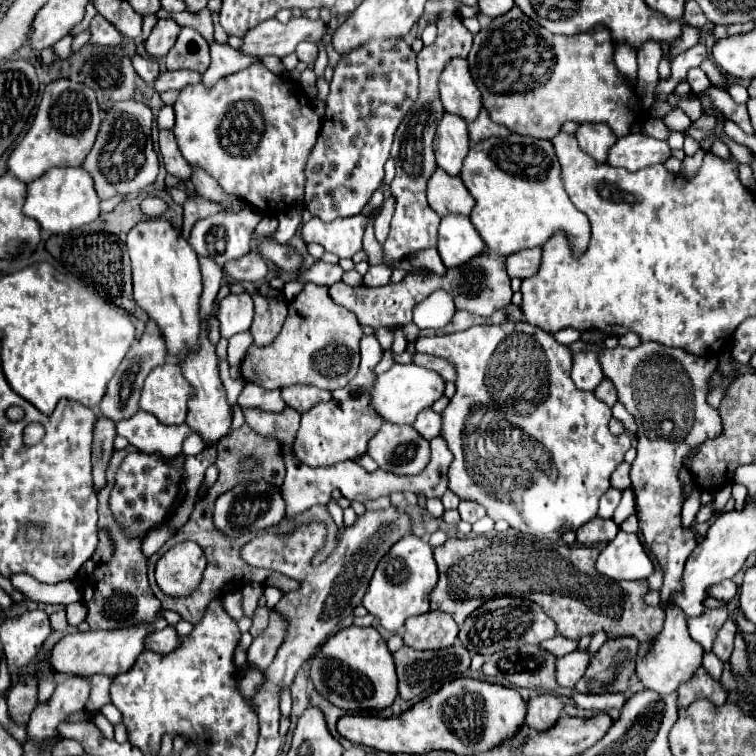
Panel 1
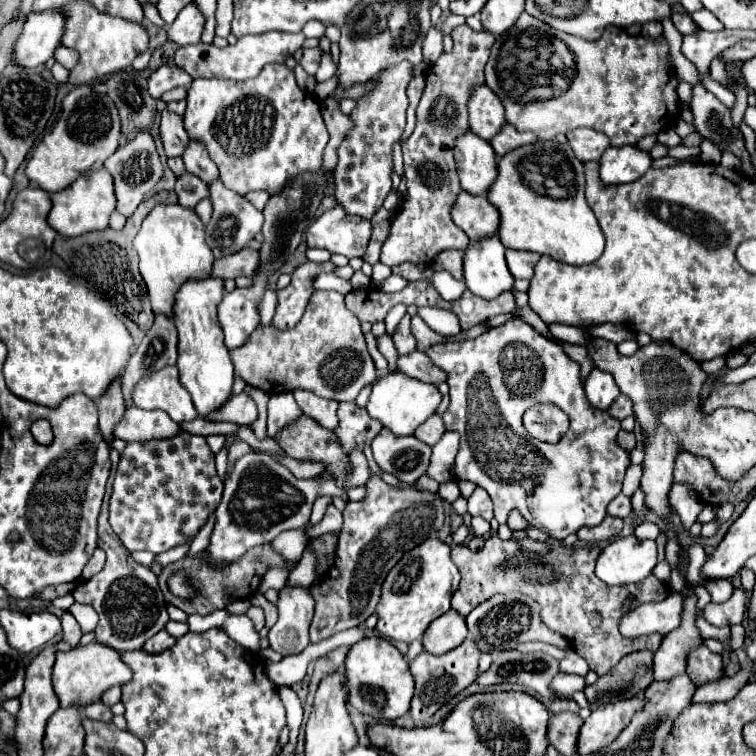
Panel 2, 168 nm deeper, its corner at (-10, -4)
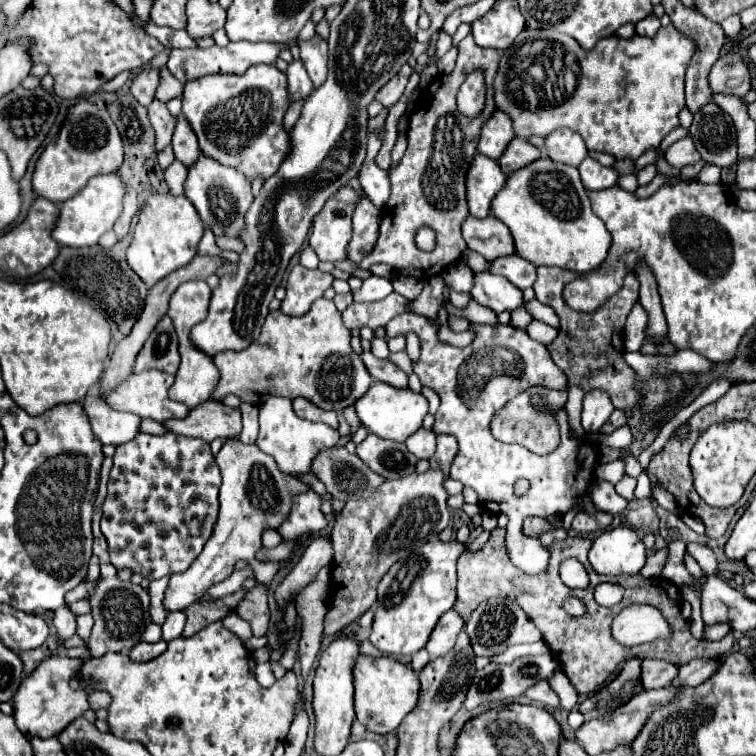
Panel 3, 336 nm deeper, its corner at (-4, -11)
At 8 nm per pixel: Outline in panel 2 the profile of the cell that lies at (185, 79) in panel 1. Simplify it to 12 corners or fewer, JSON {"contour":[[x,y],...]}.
{"contour":[[175,63],[149,77],[149,95],[161,97],[173,87],[189,87],[191,77]]}

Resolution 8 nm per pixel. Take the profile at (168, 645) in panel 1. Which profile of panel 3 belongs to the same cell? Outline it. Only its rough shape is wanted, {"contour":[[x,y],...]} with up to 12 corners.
{"contour":[[139,642],[129,658],[149,662],[163,654],[167,642]]}

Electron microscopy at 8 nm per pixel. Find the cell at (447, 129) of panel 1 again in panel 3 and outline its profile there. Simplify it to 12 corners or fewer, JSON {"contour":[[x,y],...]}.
{"contour":[[477,154],[467,172],[467,204],[489,216],[505,174],[495,160]]}

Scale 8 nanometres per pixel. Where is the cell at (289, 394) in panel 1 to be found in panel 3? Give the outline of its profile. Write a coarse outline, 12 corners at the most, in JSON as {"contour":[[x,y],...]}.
{"contour":[[305,398],[293,400],[299,418],[339,428],[337,412],[323,410]]}

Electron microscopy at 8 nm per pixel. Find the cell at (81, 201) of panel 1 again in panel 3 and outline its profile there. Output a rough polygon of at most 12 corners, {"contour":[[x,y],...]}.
{"contour":[[117,174],[95,176],[61,204],[51,232],[71,248],[95,246],[123,208]]}

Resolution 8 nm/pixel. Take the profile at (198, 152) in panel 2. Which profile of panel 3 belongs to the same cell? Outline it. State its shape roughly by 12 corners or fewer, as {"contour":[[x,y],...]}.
{"contour":[[177,116],[173,152],[189,168],[201,156],[197,136]]}

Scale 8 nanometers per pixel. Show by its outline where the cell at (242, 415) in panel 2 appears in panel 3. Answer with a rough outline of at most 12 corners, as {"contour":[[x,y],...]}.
{"contour":[[209,400],[171,432],[211,442],[239,434],[241,412]]}

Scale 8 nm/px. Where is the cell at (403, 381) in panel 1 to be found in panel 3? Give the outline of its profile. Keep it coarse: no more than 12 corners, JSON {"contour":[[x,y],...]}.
{"contour":[[373,382],[355,402],[363,426],[405,442],[421,428],[427,400]]}

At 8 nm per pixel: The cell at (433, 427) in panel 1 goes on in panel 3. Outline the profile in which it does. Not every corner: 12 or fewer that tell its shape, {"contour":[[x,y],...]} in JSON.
{"contour":[[419,428],[407,438],[407,448],[417,458],[431,458],[435,432]]}

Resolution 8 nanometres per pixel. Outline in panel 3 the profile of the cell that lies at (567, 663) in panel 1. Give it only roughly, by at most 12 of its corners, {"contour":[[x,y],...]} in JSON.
{"contour":[[537,682],[525,692],[543,706],[559,706],[549,682]]}

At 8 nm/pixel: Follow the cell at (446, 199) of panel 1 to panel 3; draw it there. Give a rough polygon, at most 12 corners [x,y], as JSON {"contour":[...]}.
{"contour":[[467,216],[467,246],[485,260],[515,254],[509,228],[495,216]]}

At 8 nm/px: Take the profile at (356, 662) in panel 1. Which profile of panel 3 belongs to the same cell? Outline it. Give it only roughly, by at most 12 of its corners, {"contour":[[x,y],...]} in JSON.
{"contour":[[389,656],[353,666],[357,720],[393,732],[419,696],[417,674]]}

